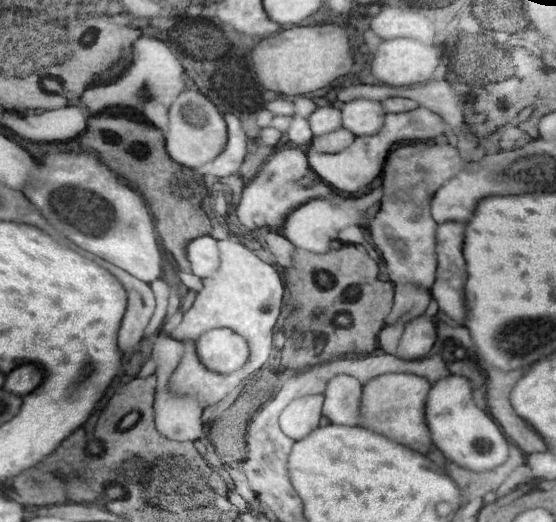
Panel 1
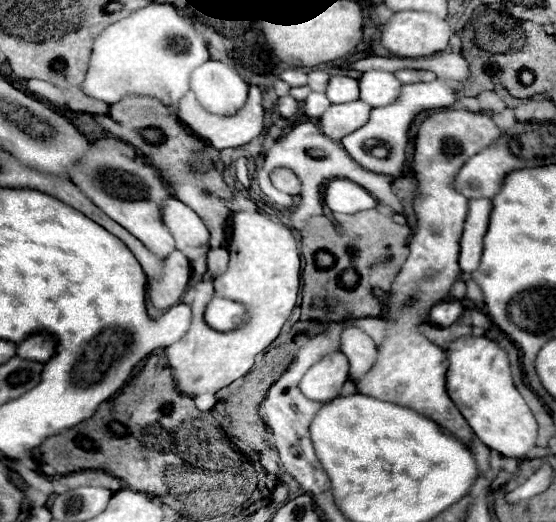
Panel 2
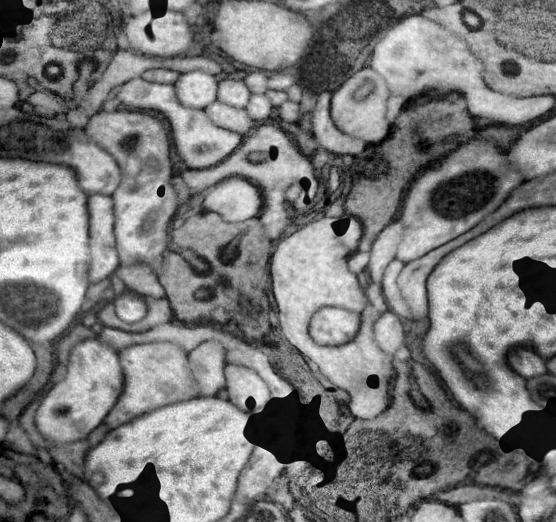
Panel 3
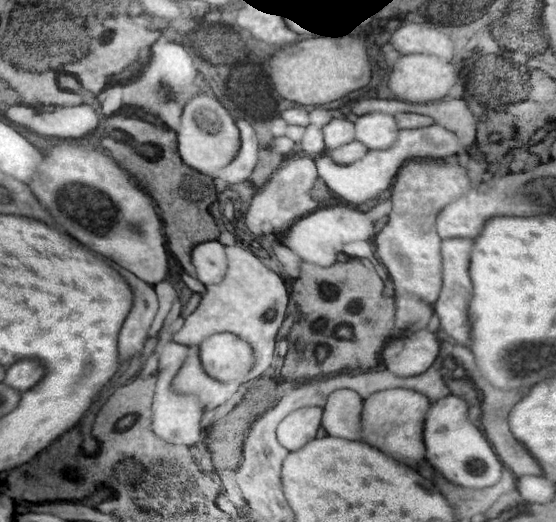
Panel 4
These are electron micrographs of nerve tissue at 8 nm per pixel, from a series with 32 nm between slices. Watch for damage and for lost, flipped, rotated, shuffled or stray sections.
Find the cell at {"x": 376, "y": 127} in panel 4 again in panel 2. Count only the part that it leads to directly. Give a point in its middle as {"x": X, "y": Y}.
{"x": 378, "y": 89}

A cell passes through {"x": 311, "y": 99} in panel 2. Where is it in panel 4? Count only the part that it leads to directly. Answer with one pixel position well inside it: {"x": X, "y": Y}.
{"x": 313, "y": 144}

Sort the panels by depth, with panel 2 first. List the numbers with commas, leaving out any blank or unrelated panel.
2, 3, 1, 4

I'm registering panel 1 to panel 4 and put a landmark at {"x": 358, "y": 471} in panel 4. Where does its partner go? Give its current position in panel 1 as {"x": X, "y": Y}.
{"x": 364, "y": 458}

